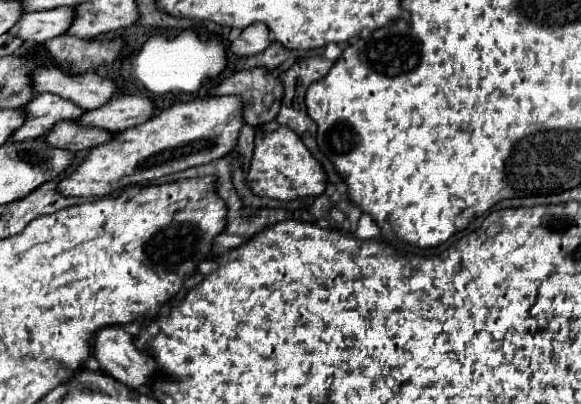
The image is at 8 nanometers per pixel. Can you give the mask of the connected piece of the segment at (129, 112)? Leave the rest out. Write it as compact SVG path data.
M120 95L108 101L100 109L86 111L78 119L78 123L88 127L102 127L108 131L122 131L140 125L142 121L148 121L150 117L154 117L154 113L156 113L156 105L150 97Z

